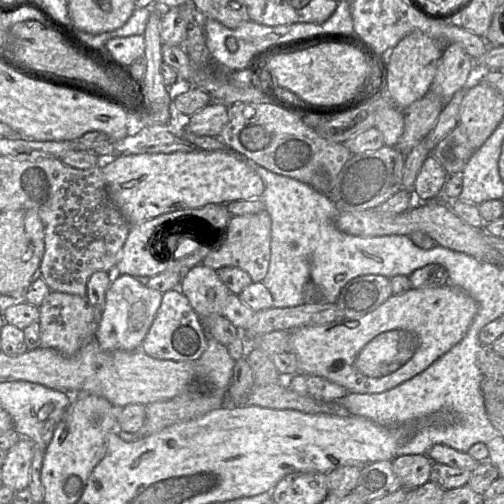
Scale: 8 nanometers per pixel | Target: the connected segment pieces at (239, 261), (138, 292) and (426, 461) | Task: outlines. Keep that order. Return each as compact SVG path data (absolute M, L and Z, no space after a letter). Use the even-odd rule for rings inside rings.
M263 210L256 214L231 216L227 227L222 233L218 228L212 229L209 225L207 236L212 236L212 244L220 236L219 241L205 256L200 264L213 270L222 267L237 267L245 271L252 282L261 282L265 277L270 260L270 235L271 219L267 211Z
M115 274L106 291L104 310L98 316L95 340L100 348L104 351L133 351L141 348L142 342L161 304L162 295L163 293L140 283L136 277L128 274ZM138 300L142 300L146 304L147 317L140 329L134 329L129 322L129 309Z
M426 454L399 455L392 460L392 468L402 488L418 488L430 481L432 461Z

